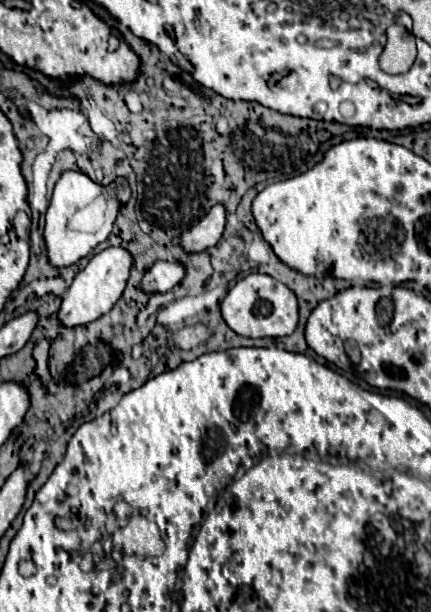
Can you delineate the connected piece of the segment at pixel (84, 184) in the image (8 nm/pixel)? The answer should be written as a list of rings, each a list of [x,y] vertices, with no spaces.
[[[63,172],[59,182],[55,184],[49,208],[45,212],[45,232],[43,232],[49,264],[53,264],[55,268],[65,268],[79,262],[97,244],[105,242],[113,230],[119,206],[125,204],[131,196],[129,184],[119,180],[117,184],[113,184],[113,196],[107,198],[105,210],[99,212],[99,192],[101,188],[81,172]]]

